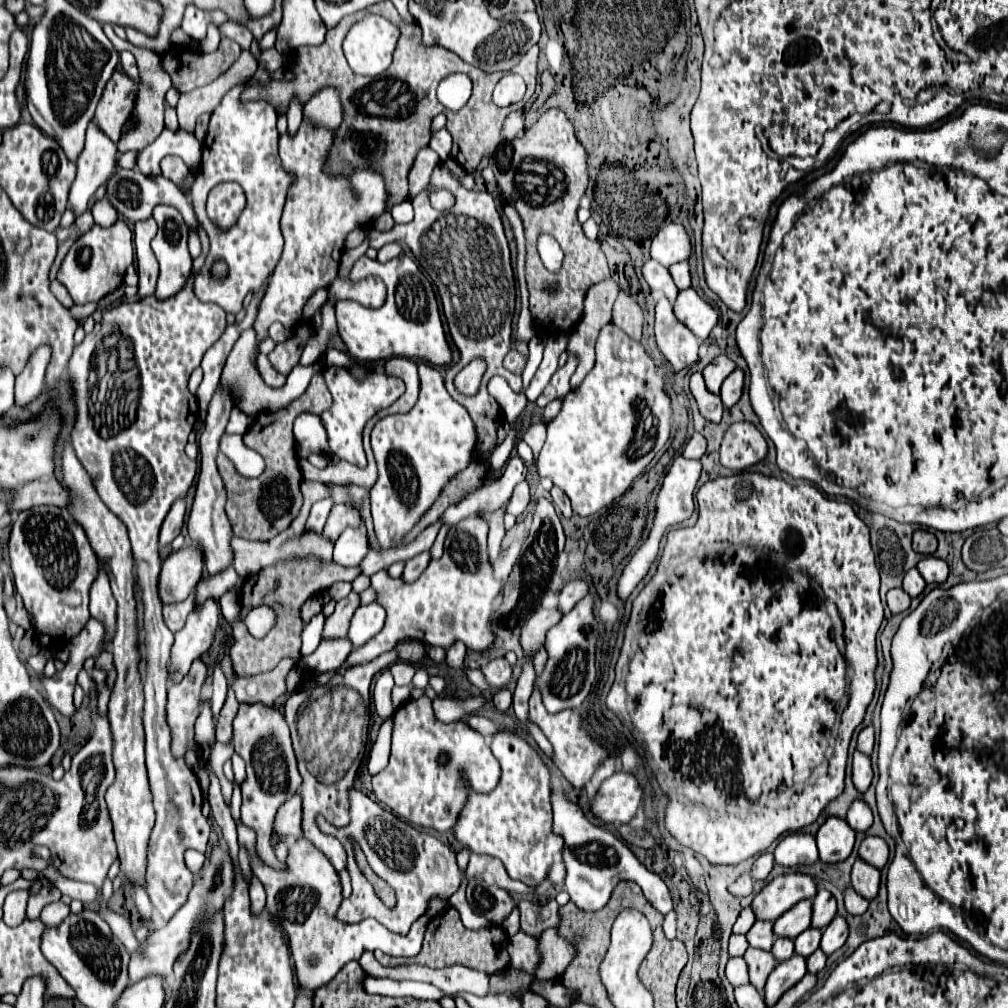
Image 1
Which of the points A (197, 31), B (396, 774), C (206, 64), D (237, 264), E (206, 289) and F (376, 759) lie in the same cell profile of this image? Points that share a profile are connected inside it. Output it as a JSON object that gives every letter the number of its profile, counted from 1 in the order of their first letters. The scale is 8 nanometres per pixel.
{"A":1,"B":2,"C":3,"D":4,"E":4,"F":5}

